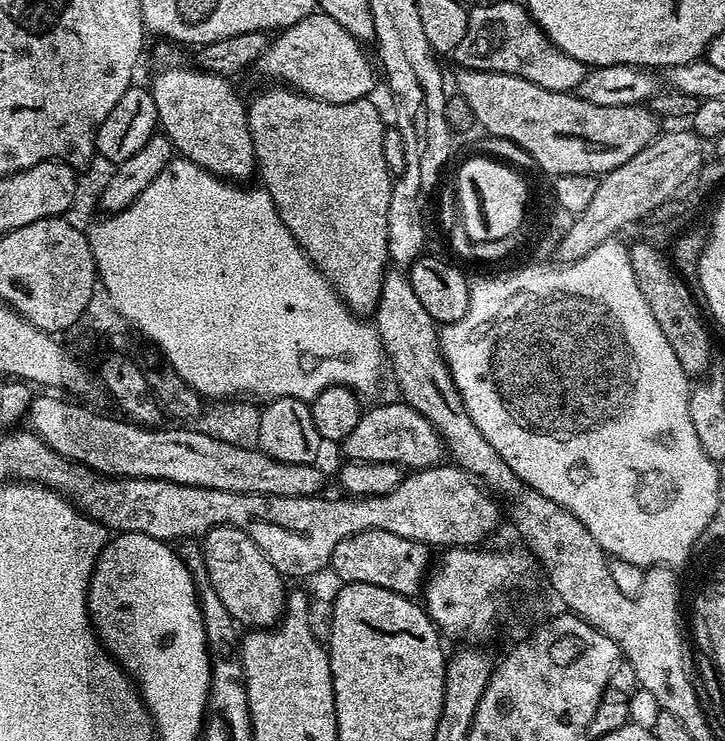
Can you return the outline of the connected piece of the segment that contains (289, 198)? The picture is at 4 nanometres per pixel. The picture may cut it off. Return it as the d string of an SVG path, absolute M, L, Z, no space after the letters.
M272 86L269 92L254 97L252 104L250 100L247 105L248 125L250 126L250 138L254 138L254 154L256 155L258 177L260 176L259 183L270 194L282 222L288 227L292 237L300 244L300 249L312 259L312 263L315 264L319 272L330 281L332 289L344 300L344 305L361 318L371 317L375 313L376 303L382 290L384 273L390 267L388 258L388 215L390 214L394 173L388 168L389 160L384 156L386 121L380 117L380 112L376 109L374 101L375 99L365 98L354 102L331 104L330 102L316 100L313 96L303 96L301 92L287 86Z

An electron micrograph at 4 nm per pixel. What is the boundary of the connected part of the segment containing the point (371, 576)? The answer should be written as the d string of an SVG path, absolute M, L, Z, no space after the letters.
M366 530L362 534L342 538L342 542L334 546L330 568L336 571L337 581L345 584L366 582L412 598L421 591L430 571L428 552L429 545L420 544L417 540L407 540L386 530Z

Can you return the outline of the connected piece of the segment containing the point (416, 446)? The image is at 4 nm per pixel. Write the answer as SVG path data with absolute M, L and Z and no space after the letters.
M403 402L380 404L369 412L368 409L361 411L358 426L354 426L352 433L342 441L342 448L345 461L357 464L390 462L408 470L435 468L446 452L443 440L430 421Z

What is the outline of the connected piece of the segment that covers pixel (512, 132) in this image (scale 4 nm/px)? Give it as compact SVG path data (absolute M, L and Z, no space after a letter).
M457 67L454 82L457 95L462 96L474 112L476 124L483 127L491 137L508 139L526 150L535 159L537 167L555 178L562 174L586 174L601 176L624 165L641 152L659 135L659 121L655 113L645 105L596 106L592 102L569 92L546 90L517 75L492 71L474 71Z

